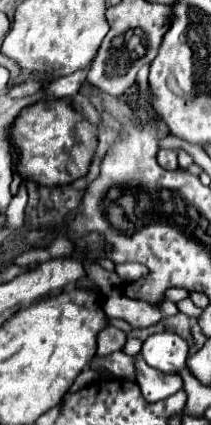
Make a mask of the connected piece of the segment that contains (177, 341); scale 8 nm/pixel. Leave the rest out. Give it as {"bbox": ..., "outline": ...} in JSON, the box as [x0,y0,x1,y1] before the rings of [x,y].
{"bbox":[141,332,189,374],"outline":[[[159,332],[143,342],[141,356],[155,370],[165,374],[179,374],[181,370],[187,370],[189,344],[173,332]]]}

